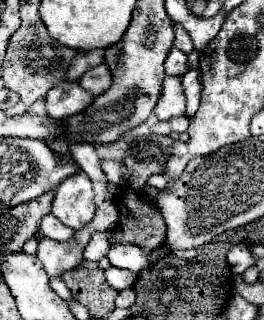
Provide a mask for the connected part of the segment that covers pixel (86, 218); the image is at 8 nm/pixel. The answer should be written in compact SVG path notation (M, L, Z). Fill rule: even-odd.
M84 172L66 178L54 196L52 214L68 228L80 230L94 218L94 190Z

